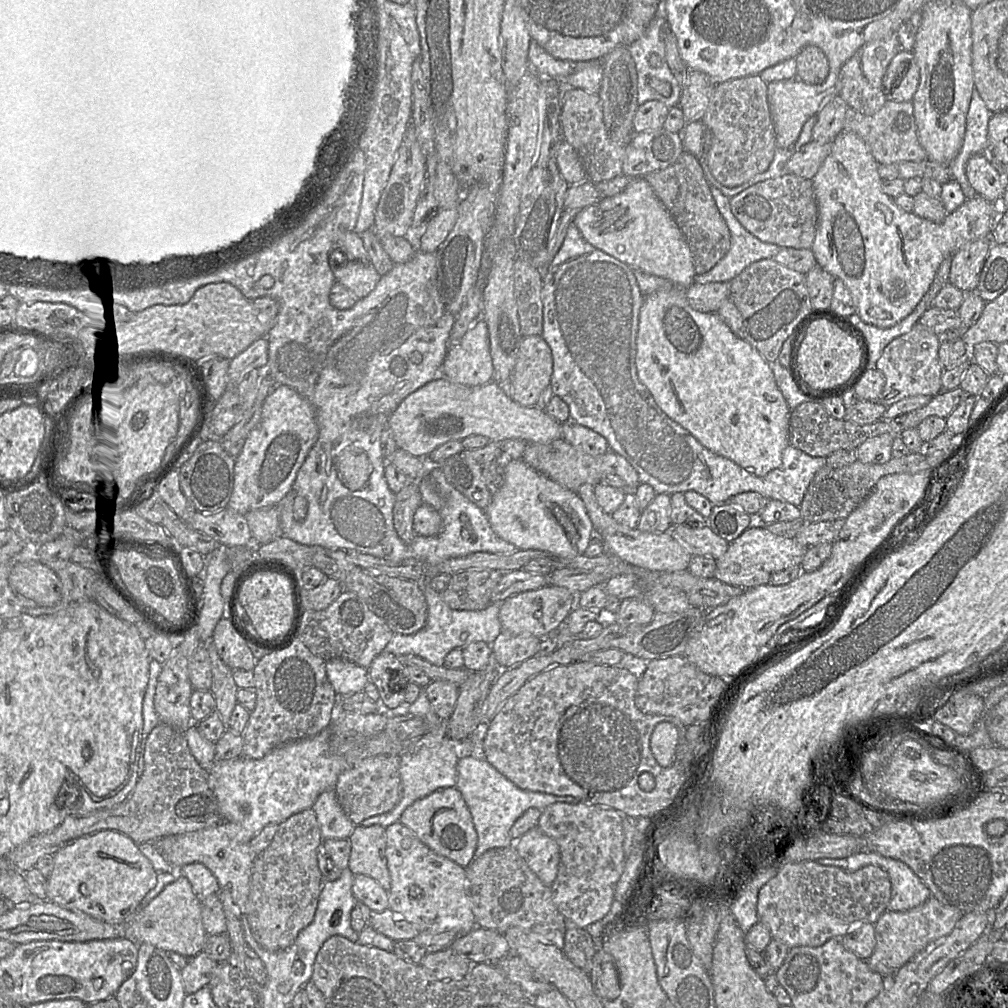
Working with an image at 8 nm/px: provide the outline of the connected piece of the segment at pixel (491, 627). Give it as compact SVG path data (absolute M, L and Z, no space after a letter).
M428 580L416 581L420 583L424 593L428 614L425 625L416 633L403 635L394 633L384 651L398 657L408 654L420 656L436 666L442 666L446 655L453 649L465 648L472 642L483 641L492 644L502 631L499 621L499 610L502 600L491 603L483 610L454 610L441 598L440 593L428 585Z

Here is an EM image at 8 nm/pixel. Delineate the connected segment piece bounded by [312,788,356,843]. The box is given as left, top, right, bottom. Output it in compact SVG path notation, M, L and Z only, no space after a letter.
M334 788L323 791L316 799L312 806L314 810L322 836L322 843L324 839L346 839L350 836L355 828L355 824L348 818L338 803L337 795Z

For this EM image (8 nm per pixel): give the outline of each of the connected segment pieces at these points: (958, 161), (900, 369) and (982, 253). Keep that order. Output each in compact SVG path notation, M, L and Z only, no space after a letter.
M974 86L967 113L963 145L957 157L949 165L952 178L961 185L966 198L977 195L968 180L966 165L973 155L989 151L988 128L992 115L993 113L987 108Z
M920 323L909 333L889 343L874 366L885 376L884 390L877 403L889 407L909 397L934 397L942 392L941 378L944 368L939 359L940 343L941 337Z
M989 238L973 240L952 258L949 282L961 291L976 292L980 274L993 243Z

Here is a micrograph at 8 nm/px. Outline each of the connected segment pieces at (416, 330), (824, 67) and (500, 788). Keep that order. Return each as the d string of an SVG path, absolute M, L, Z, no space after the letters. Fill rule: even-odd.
M359 147L323 201L294 231L289 234L285 231L276 240L250 251L238 262L214 274L169 284L165 284L168 281L144 284L132 291L117 290L114 301L138 313L154 305L186 304L201 287L221 282L233 285L250 301L261 297L277 301L278 313L266 335L268 362L265 372L275 385L289 386L311 403L318 426L318 438L297 472L292 489L277 505L282 536L308 546L358 551L388 560L417 558L428 564L475 552L511 554L517 548L494 533L485 511L446 480L441 465L429 465L428 476L418 481L422 503L431 506L441 516L440 532L434 536L415 535L410 543L405 543L395 530L393 508L396 494L390 490L384 475L387 460L383 457L380 436L387 426L389 414L402 400L440 374L456 316L446 310L438 291L436 254L420 250L415 251L410 261L394 263L393 269L380 277L373 291L358 299L351 308L339 310L330 304L330 290L336 283L328 263L330 251L342 232L354 231L360 212L365 170L365 154ZM349 445L362 448L371 464L369 478L363 489L358 491L350 491L342 485L334 464L334 457ZM297 494L306 498L308 503L307 515L301 522L293 517L293 502Z
M807 45L796 55L797 78L811 84L822 84L829 74L829 63L824 52L815 45Z
M464 756L457 762L457 783L471 813L477 832L477 847L474 857L479 857L489 849L504 848L515 843L509 832L515 821L529 808L543 810L556 802L577 803L572 796L557 796L542 792L523 790L502 775L486 759Z

